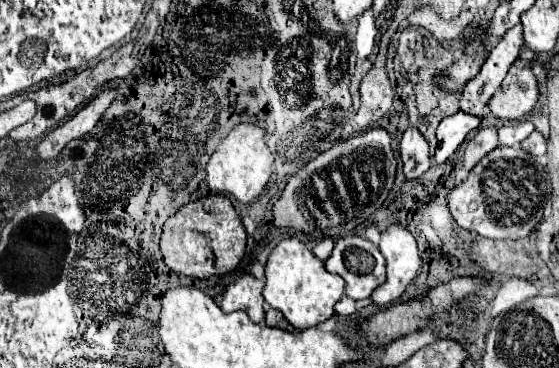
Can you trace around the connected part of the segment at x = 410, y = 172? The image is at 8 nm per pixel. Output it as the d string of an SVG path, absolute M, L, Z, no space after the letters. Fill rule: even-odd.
M410 127L404 131L404 137L398 147L400 147L400 157L404 163L406 179L416 179L430 169L428 141L416 127Z

